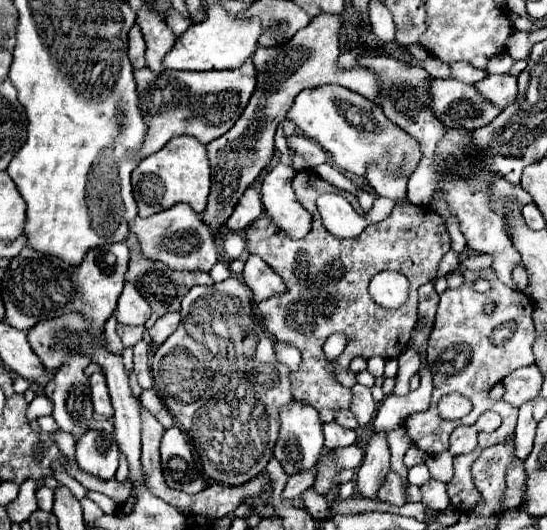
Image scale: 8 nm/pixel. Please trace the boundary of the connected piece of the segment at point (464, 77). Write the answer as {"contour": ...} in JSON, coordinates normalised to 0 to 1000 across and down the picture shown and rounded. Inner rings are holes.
{"contour":[[[843,115],[824,119],[821,130],[824,130],[824,142],[821,142],[824,149],[835,149],[835,153],[857,157],[857,160],[879,153],[879,149],[890,142],[890,134],[879,134],[879,130],[872,130],[872,126],[865,126],[865,123],[857,123],[857,119],[843,119]]]}

